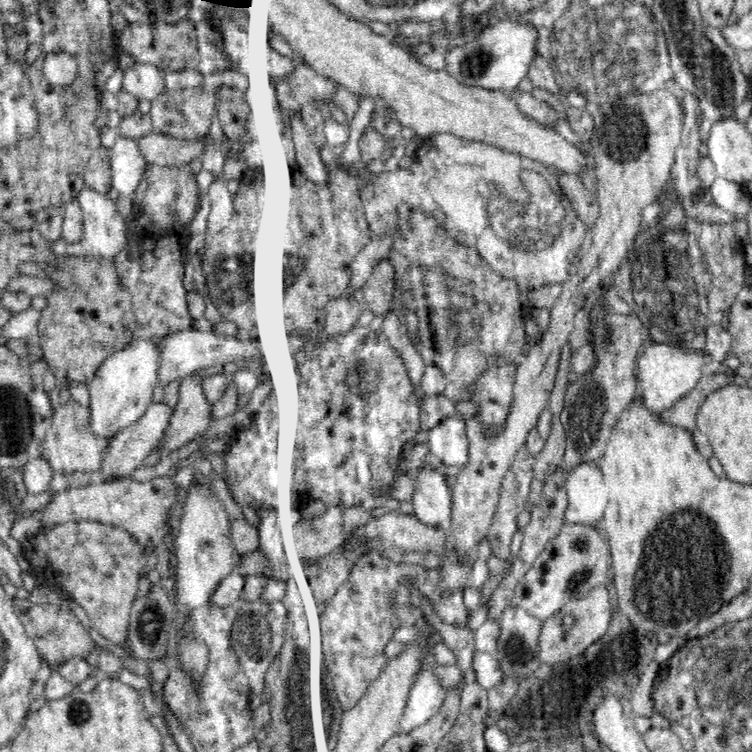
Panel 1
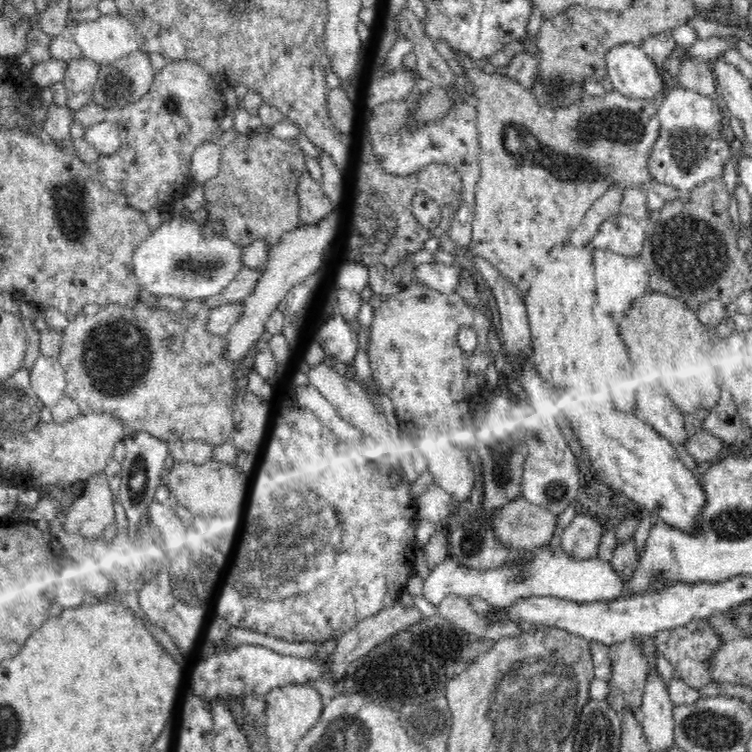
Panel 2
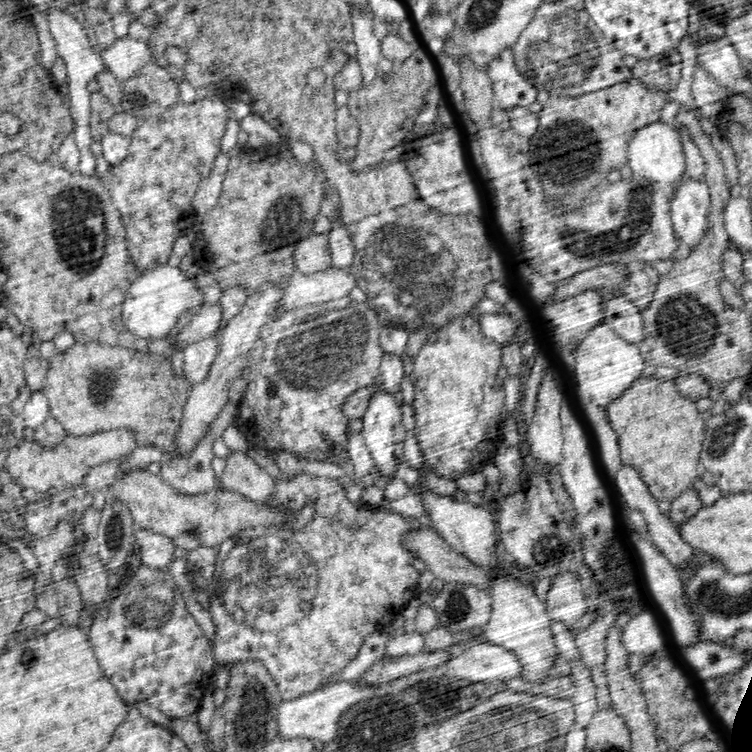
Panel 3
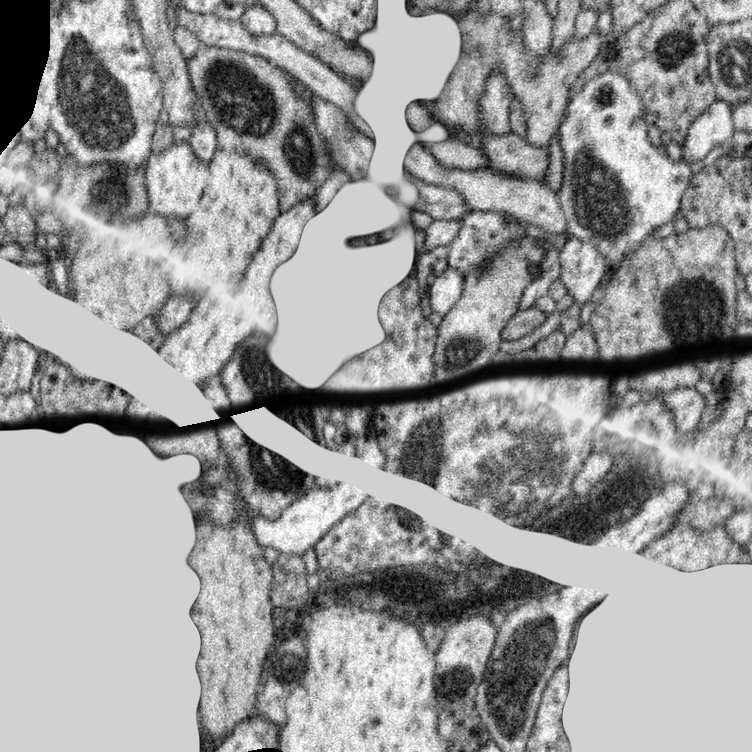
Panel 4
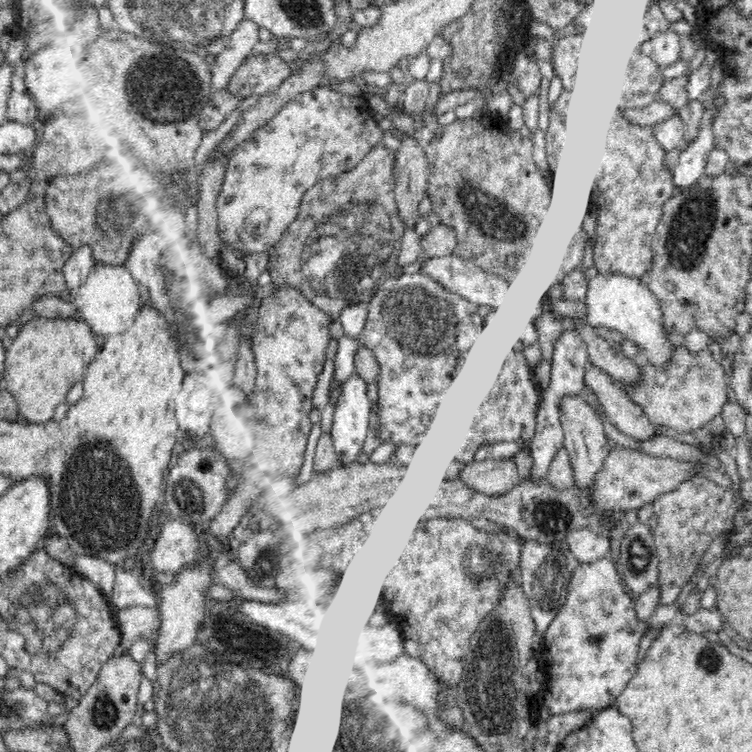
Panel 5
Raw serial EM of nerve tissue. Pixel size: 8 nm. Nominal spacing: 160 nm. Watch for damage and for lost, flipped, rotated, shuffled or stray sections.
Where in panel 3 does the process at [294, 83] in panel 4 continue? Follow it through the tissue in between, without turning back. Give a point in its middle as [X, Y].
[303, 290]

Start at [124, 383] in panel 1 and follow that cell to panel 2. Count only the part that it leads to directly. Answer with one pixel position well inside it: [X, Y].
[181, 259]

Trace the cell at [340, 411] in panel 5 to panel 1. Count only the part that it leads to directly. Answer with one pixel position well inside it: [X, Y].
[432, 501]

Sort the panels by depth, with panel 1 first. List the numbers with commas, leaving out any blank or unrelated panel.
1, 5, 3, 2, 4

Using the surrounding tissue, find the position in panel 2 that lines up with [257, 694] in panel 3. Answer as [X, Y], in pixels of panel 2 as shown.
[271, 654]

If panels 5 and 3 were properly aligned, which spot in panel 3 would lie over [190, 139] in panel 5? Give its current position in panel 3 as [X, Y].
[537, 199]

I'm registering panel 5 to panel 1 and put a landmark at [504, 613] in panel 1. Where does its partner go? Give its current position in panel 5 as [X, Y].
[273, 547]

